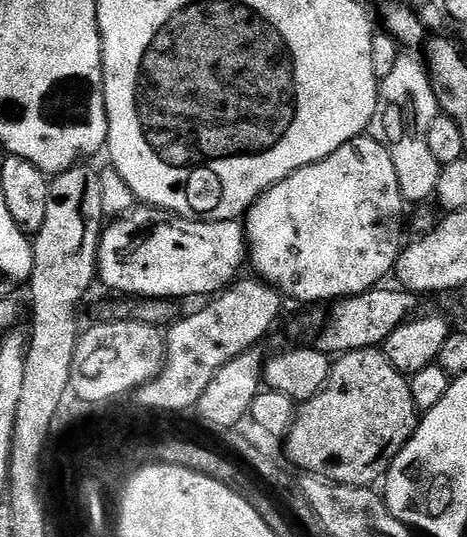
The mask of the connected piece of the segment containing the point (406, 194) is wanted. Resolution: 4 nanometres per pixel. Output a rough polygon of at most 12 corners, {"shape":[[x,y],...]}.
{"shape":[[423,59],[381,79],[368,134],[388,148],[402,197],[434,198],[428,149],[440,111]]}

